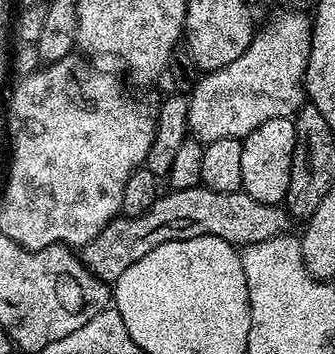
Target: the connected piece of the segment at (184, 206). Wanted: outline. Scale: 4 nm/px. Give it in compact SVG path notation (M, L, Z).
M199 185L192 189L180 189L179 191L170 189L167 192L167 195L166 192L159 194L157 201L144 213L119 217L108 225L104 225L104 229L100 229L100 233L96 237L92 237L92 241L88 241L85 247L81 248L82 262L97 279L101 279L107 285L113 285L120 277L120 273L124 273L124 269L128 269L128 265L136 265L136 261L140 261L140 257L152 253L152 249L156 249L156 245L164 245L168 241L184 241L192 237L207 235L208 237L220 237L235 245L249 245L270 239L273 235L281 235L287 230L288 215L281 206L256 201L247 191L216 193L212 189Z

